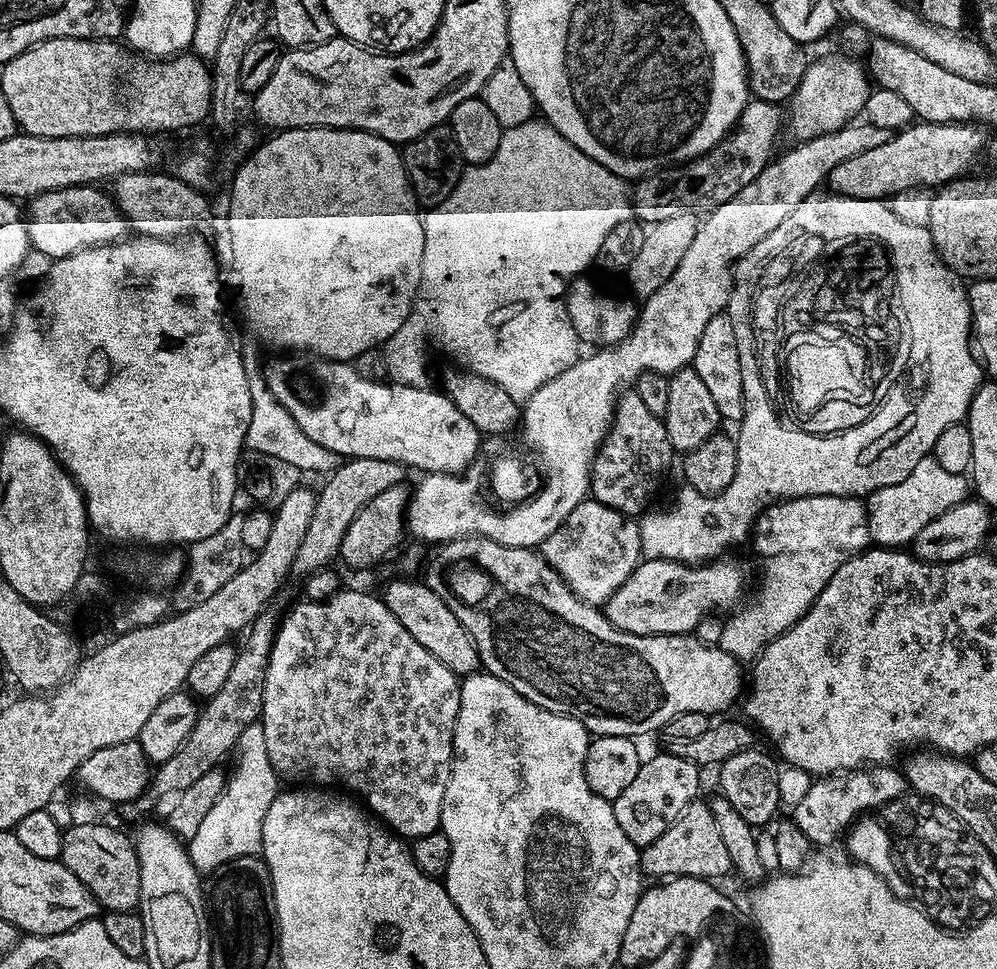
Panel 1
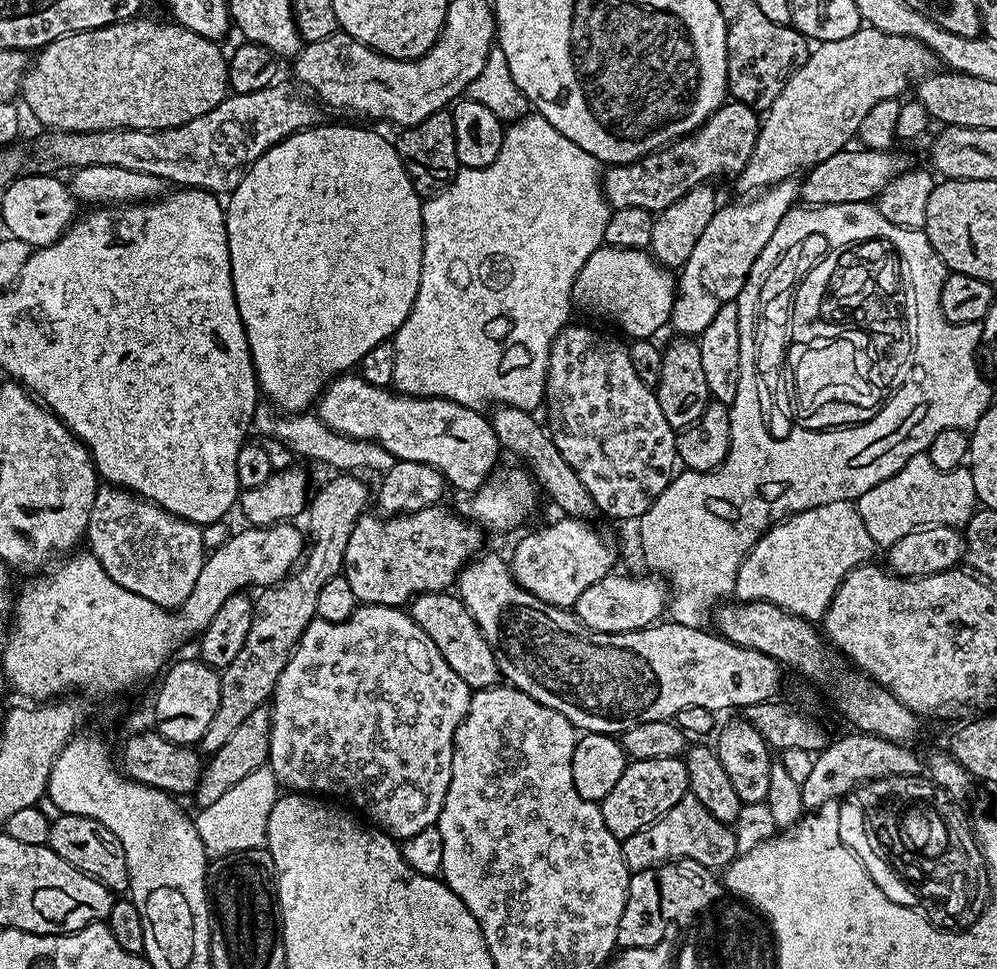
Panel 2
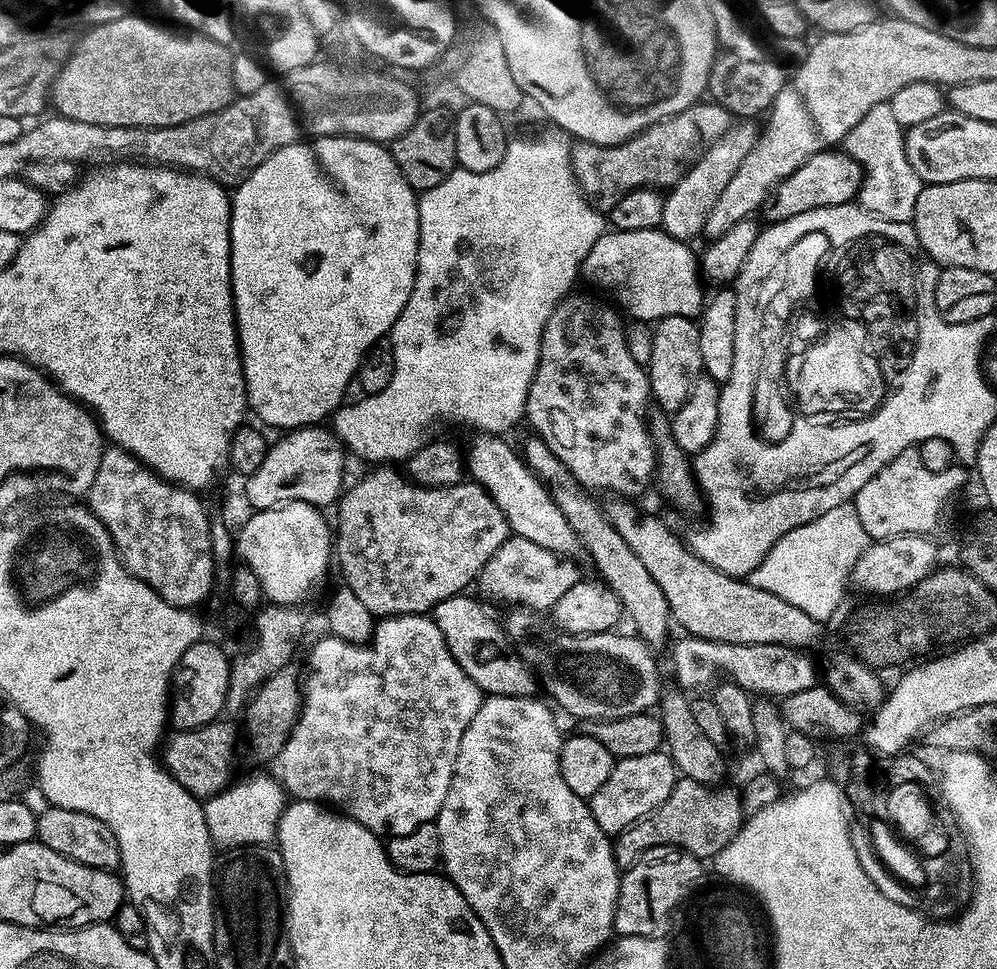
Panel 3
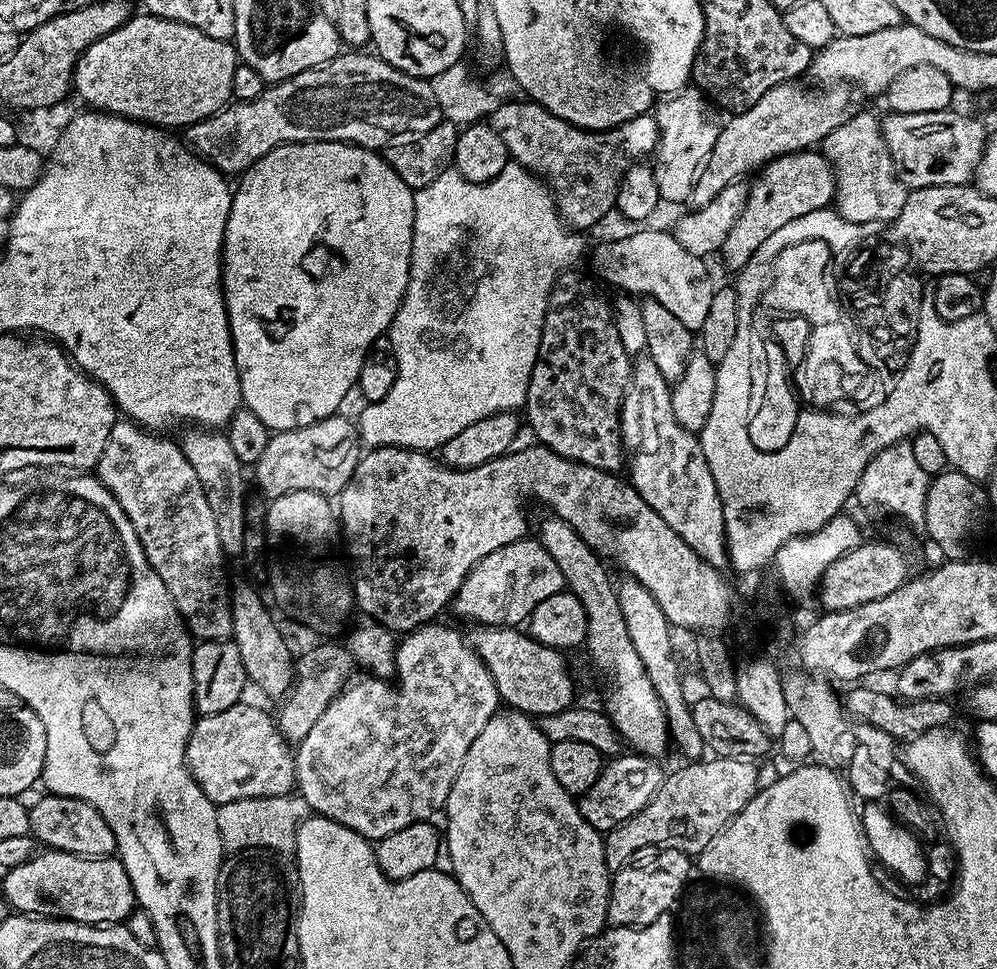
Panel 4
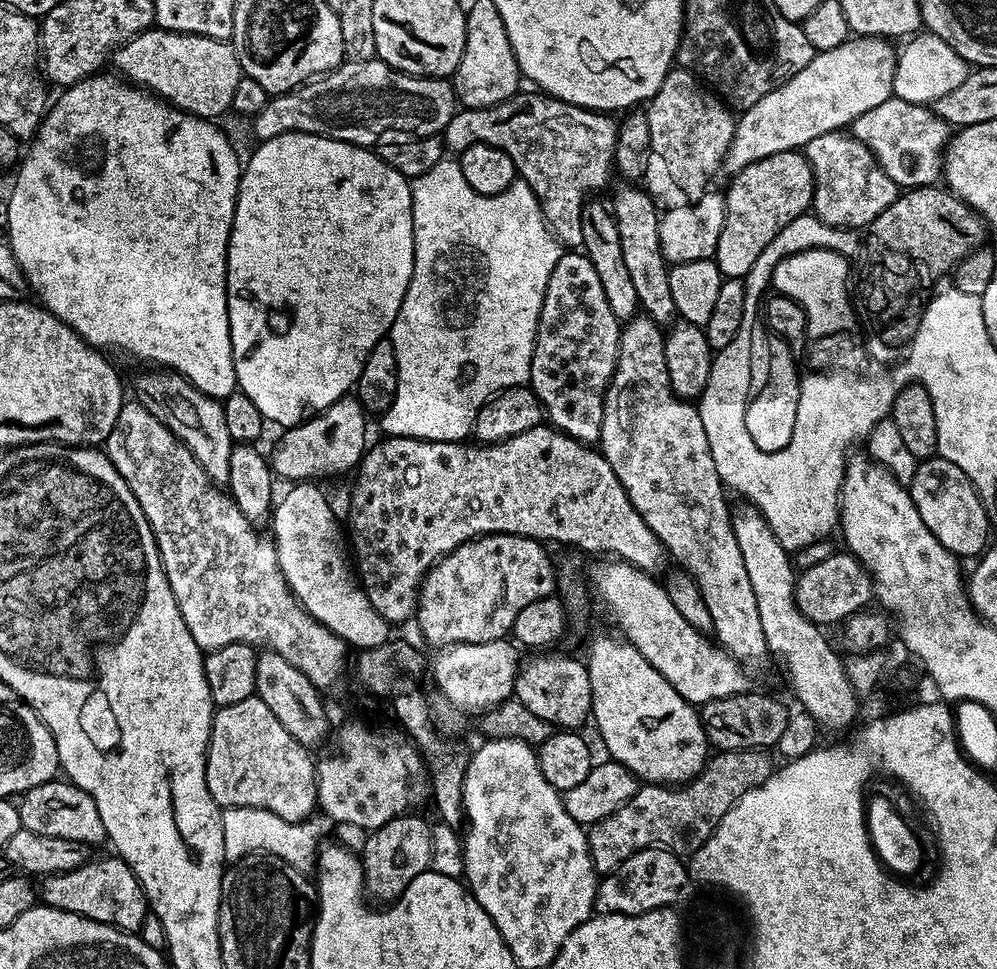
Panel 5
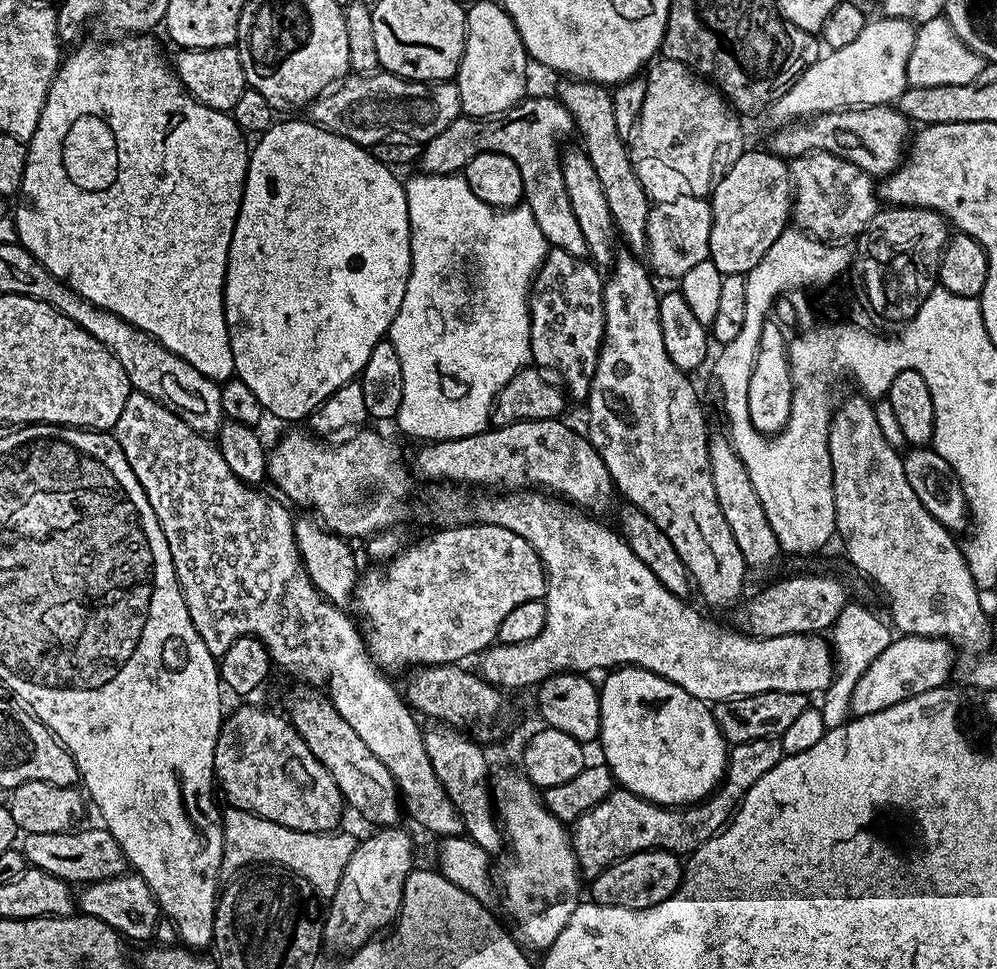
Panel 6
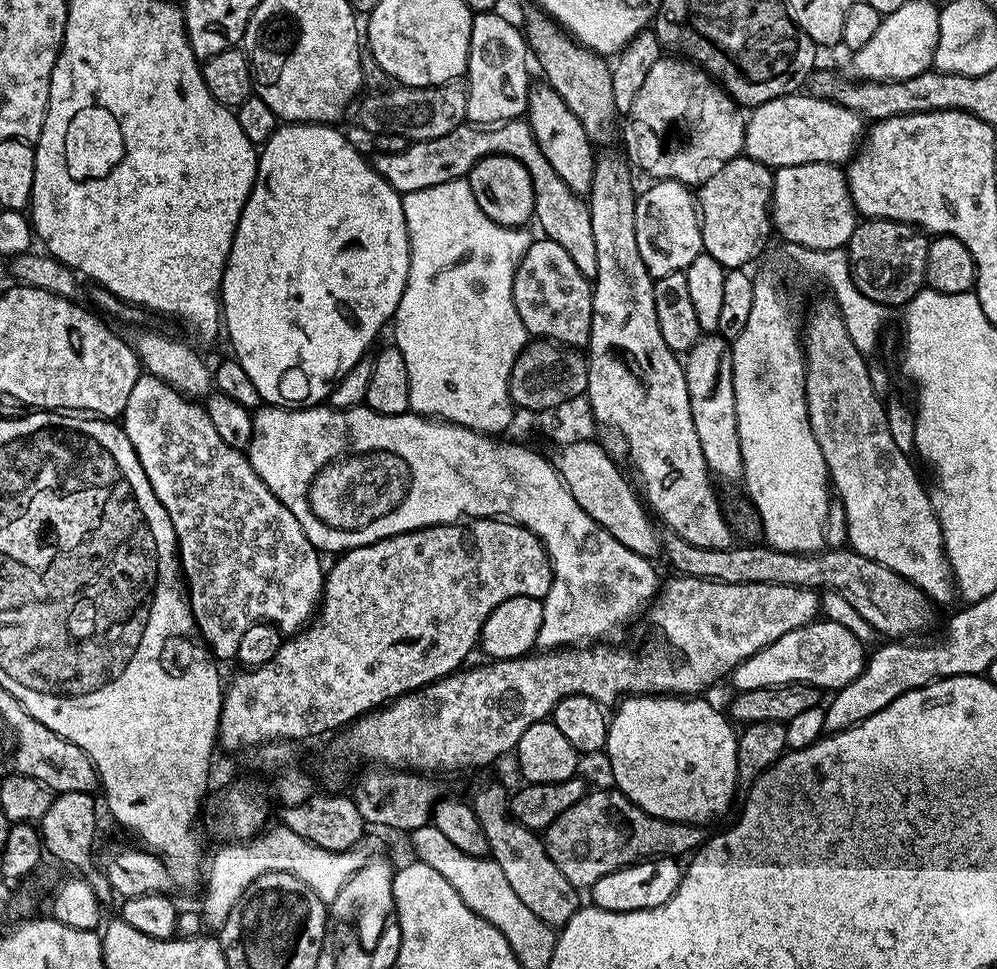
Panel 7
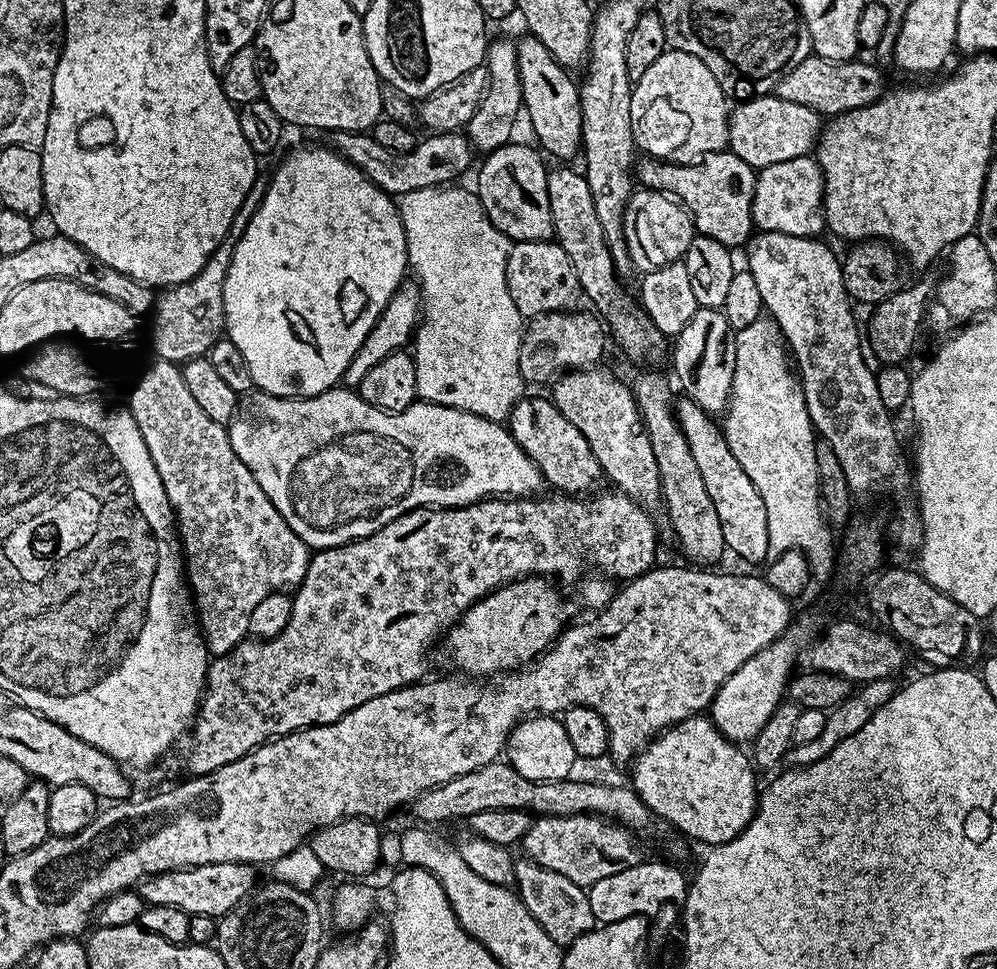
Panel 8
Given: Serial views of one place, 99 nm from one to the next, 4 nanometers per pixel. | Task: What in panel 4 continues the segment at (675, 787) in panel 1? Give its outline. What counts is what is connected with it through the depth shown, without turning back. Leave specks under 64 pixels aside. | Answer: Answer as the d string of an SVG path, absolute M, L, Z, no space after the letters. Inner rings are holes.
M620 754L609 759L600 772L598 782L594 782L594 786L590 786L590 790L586 790L578 800L582 818L586 818L586 822L590 822L590 826L594 826L596 831L601 834L607 834L614 825L620 824L634 814L638 814L638 810L642 810L642 806L646 806L646 802L650 802L650 798L654 798L658 786L663 782L666 775L665 769L660 769L661 761L659 759L643 754L627 755Z

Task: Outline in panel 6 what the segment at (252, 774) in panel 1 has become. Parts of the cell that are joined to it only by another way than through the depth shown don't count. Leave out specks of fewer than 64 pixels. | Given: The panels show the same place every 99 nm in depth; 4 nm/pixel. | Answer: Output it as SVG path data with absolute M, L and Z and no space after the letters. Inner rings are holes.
M231 806L223 809L222 819L225 869L244 868L247 864L279 866L304 880L321 898L330 898L336 893L336 887L342 878L342 870L346 870L346 862L350 862L350 854L354 854L358 843L357 837L352 837L348 832L290 830L286 826L278 826L278 822L270 822L253 812L243 812Z

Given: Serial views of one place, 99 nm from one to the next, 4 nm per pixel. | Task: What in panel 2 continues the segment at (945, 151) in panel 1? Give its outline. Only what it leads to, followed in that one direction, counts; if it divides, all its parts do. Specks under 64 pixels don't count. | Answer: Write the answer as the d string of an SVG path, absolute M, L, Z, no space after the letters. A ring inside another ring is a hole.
M845 150L836 152L830 158L818 162L807 169L806 175L799 181L799 199L808 206L822 204L841 204L842 202L872 202L879 197L881 190L905 171L906 164L892 150Z

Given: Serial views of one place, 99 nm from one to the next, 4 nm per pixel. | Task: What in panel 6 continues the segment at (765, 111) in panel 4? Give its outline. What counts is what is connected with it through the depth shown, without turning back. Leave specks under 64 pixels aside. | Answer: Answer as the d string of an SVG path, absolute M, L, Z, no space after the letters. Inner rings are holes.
M881 15L880 20L869 19L865 23L862 34L841 48L825 51L819 60L813 62L804 73L785 90L781 96L770 105L770 113L776 122L795 122L810 116L821 116L824 112L837 112L843 108L869 108L875 104L891 105L899 101L905 88L909 87L907 80L907 63L910 52L914 49L917 29L912 21L902 18L890 18Z

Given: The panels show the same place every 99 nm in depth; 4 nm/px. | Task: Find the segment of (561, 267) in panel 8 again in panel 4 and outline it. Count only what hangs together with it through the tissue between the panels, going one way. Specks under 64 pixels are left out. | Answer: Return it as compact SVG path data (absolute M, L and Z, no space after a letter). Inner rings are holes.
M569 270L561 272L556 279L556 285L552 287L552 292L548 296L548 309L544 315L544 325L540 335L540 345L538 346L538 358L534 362L534 370L530 378L528 387L528 398L526 401L526 424L532 427L532 432L539 443L544 444L550 450L554 450L560 456L565 456L571 460L582 462L586 466L594 466L598 470L619 473L626 464L626 453L623 443L620 439L620 407L624 401L624 393L628 391L628 380L632 377L633 361L630 355L623 349L622 341L618 338L618 332L615 330L615 318L613 316L613 305L609 297L606 298L600 293L600 288L584 272Z

